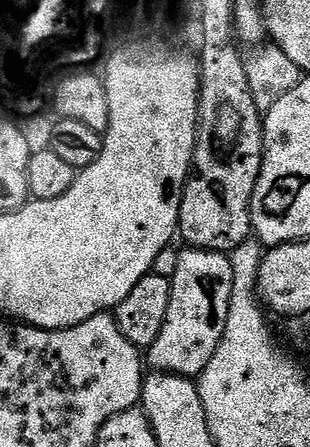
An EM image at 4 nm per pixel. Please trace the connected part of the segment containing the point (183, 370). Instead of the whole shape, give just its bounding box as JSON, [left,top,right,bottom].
[146,247,234,378]

